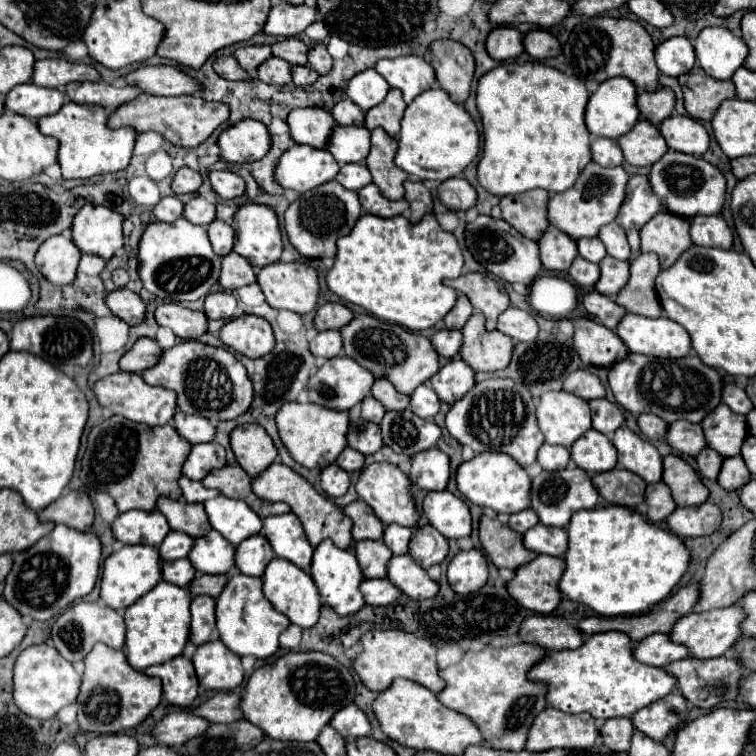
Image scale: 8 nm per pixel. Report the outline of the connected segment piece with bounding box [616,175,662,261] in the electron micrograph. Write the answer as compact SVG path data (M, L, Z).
M634 175L628 181L628 193L616 217L616 223L622 225L628 233L628 242L632 245L630 261L640 253L640 229L658 213L662 211L662 201L652 191L648 177Z

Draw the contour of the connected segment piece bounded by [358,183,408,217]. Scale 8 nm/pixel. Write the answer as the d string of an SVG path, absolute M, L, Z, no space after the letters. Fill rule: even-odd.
M374 183L362 187L358 191L358 197L360 197L362 209L366 213L372 213L372 215L378 215L378 217L396 217L396 215L402 215L408 209L406 199L390 201L380 193L380 189Z

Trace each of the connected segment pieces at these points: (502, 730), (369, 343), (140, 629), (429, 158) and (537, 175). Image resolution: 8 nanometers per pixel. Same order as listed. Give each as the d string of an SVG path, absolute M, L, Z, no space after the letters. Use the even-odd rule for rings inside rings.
M516 643L506 649L484 647L482 651L466 651L466 655L462 657L460 663L450 665L448 669L440 671L440 677L444 679L446 687L444 687L444 691L438 693L438 699L440 699L440 703L444 703L444 707L448 707L456 713L462 713L472 723L476 723L476 727L480 729L480 733L486 741L484 743L486 747L502 749L502 751L522 751L526 745L526 735L528 735L532 721L546 707L546 699L544 699L546 687L540 683L532 683L526 677L530 667L536 663L536 659L542 659L544 655L546 655L546 651L542 647L534 647L528 643Z
M356 315L346 327L340 329L340 333L344 341L344 355L358 361L364 369L368 369L376 377L372 395L386 409L394 409L394 411L406 409L410 405L410 393L426 379L430 379L440 367L438 353L432 347L430 339L420 333L404 331L404 327L396 327L396 323L384 323L382 319L376 319L372 315ZM388 381L392 381L394 387Z
M160 581L152 591L140 597L132 607L126 609L124 619L128 627L126 635L126 657L136 671L146 667L160 665L168 659L178 657L186 643L190 641L190 601L192 595L188 589Z
M432 87L420 93L406 107L398 145L400 147L394 161L402 171L420 181L446 181L460 175L476 159L480 151L480 133L464 105L450 101L448 93L442 87Z
M538 61L502 63L480 77L476 103L484 125L484 155L478 163L478 181L492 195L514 195L536 187L554 193L566 191L574 185L580 171L592 161L590 133L584 123L588 91L584 81L574 75L566 75Z

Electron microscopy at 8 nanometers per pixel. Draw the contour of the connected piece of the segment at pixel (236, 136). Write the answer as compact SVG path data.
M242 119L240 123L222 131L218 145L222 149L222 159L228 163L252 163L268 153L272 143L268 127L260 121Z

